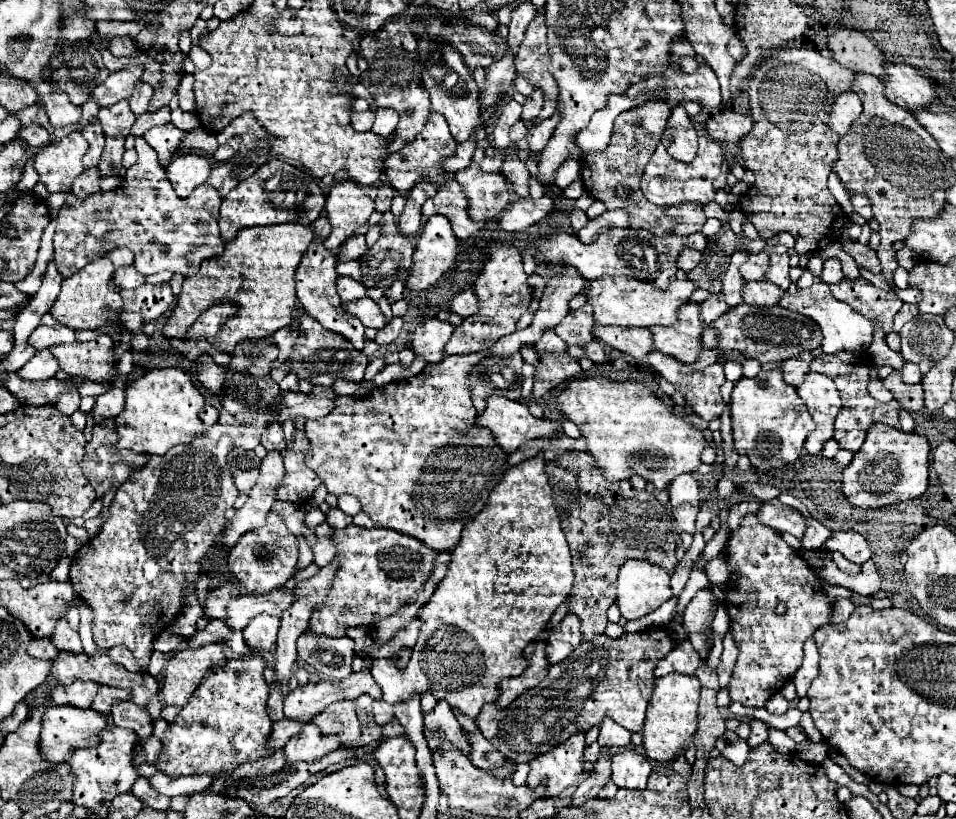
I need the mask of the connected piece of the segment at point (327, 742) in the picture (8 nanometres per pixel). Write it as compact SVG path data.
M307 723L285 745L287 765L293 765L297 761L319 759L321 755L327 755L339 747L341 747L341 741L337 735L323 735L315 723Z

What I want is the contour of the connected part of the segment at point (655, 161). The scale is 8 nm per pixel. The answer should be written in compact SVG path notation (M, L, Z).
M699 139L699 151L697 157L691 163L683 163L673 159L665 147L657 147L651 161L645 167L645 173L641 177L641 191L647 197L647 201L651 201L653 205L661 205L661 207L671 207L671 205L679 205L679 203L699 203L705 205L709 201L713 201L715 191L713 191L713 179L721 173L721 163L725 159L725 153L721 149L721 145L717 141Z

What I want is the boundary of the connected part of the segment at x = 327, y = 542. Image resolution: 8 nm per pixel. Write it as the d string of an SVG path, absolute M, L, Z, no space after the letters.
M327 522L322 523L315 530L317 541L311 545L311 551L313 551L313 563L319 567L329 565L335 557L335 545L331 539L333 531Z

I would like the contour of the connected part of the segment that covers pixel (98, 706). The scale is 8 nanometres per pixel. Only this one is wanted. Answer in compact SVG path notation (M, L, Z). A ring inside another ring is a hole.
M101 685L101 691L97 693L95 701L93 701L93 709L107 715L109 719L109 727L113 727L113 721L111 721L111 707L121 703L121 701L131 701L131 693L125 691L125 689L113 689L113 687L107 687L107 685Z

